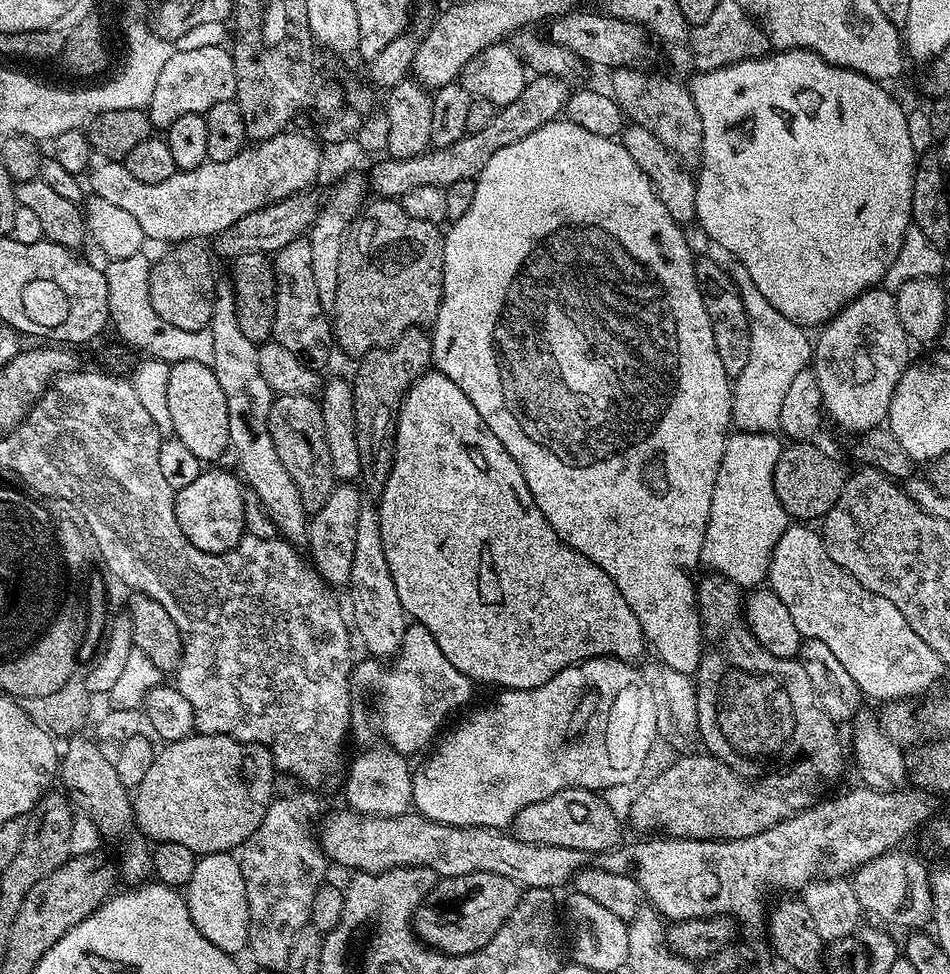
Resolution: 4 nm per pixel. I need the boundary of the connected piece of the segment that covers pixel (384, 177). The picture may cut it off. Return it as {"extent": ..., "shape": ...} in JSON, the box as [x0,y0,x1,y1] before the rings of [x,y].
{"extent":[370,74,570,198],"shape":[[[536,74],[525,83],[524,92],[507,106],[497,111],[496,117],[483,126],[482,130],[469,131],[462,138],[458,138],[458,142],[454,142],[445,148],[432,148],[427,152],[418,154],[414,158],[404,158],[402,160],[394,160],[384,158],[381,164],[376,164],[372,168],[372,182],[370,178],[370,188],[375,195],[380,198],[402,198],[410,190],[414,190],[414,186],[434,185],[439,188],[446,188],[448,185],[458,182],[459,180],[470,180],[480,175],[481,170],[486,166],[486,162],[490,162],[490,158],[494,154],[498,154],[498,150],[502,150],[506,146],[514,146],[514,142],[518,142],[522,138],[526,138],[530,134],[534,134],[534,130],[538,130],[542,126],[546,126],[552,120],[557,119],[565,111],[568,97],[570,95],[570,87],[568,88],[568,80],[547,74]]]}

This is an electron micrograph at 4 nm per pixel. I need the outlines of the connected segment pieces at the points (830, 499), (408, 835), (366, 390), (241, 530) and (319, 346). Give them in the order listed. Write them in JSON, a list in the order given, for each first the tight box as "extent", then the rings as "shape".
[{"extent":[773,442,846,522],"shape":[[[796,442],[793,448],[785,447],[773,476],[782,506],[800,522],[816,522],[823,518],[834,502],[838,502],[846,479],[846,471],[834,457],[827,456],[818,445],[808,443],[812,442]]]},{"extent":[318,810,590,890],"shape":[[[343,810],[332,812],[324,820],[320,832],[318,828],[318,843],[324,849],[329,861],[337,860],[351,870],[379,872],[389,868],[418,868],[431,870],[437,877],[457,876],[458,874],[502,874],[519,884],[521,889],[550,888],[559,890],[564,883],[571,881],[581,868],[590,864],[589,853],[570,850],[562,846],[542,846],[522,842],[516,836],[498,828],[479,828],[478,826],[450,826],[427,820],[419,812],[412,810],[399,818],[377,818],[361,816],[358,812]]]},{"extent":[351,326,432,494],"shape":[[[417,326],[404,331],[393,344],[387,348],[375,348],[359,357],[356,376],[351,377],[352,393],[354,394],[354,418],[356,419],[356,437],[360,447],[360,471],[363,487],[369,488],[373,494],[383,492],[388,475],[392,469],[392,459],[396,457],[396,419],[400,417],[400,406],[408,395],[413,384],[429,371],[432,364],[432,338],[423,327]]]},{"extent":[176,471,246,554],"shape":[[[201,471],[190,486],[176,492],[176,517],[182,534],[198,550],[218,554],[230,552],[240,545],[240,539],[246,535],[244,526],[244,488],[242,480],[235,471],[208,472]]]},{"extent":[271,238,334,366],"shape":[[[301,238],[290,242],[290,246],[282,246],[282,250],[271,257],[271,261],[276,275],[276,313],[272,327],[275,343],[286,346],[290,354],[300,357],[309,365],[320,366],[327,358],[328,351],[334,348],[334,324],[319,302],[310,240]]]}]

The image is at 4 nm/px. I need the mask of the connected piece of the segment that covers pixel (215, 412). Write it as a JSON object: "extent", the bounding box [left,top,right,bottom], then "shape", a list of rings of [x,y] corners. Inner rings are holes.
{"extent":[166,361,230,462],"shape":[[[184,361],[171,365],[166,395],[175,439],[182,441],[201,462],[216,460],[230,445],[230,418],[226,414],[226,394],[218,386],[211,367],[202,362]]]}

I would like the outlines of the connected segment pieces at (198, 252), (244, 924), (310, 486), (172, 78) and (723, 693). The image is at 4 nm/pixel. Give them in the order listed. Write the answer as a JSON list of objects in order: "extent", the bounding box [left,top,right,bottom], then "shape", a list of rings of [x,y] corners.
[{"extent":[148,242,218,331],"shape":[[[200,242],[177,243],[149,270],[148,299],[163,321],[181,330],[202,331],[212,323],[218,277],[212,273],[213,253],[209,249],[208,253],[202,245]]]},{"extent":[186,852,250,954],"shape":[[[219,852],[197,859],[194,878],[186,889],[188,913],[202,935],[214,942],[218,950],[229,954],[248,948],[250,910],[246,902],[246,882],[242,878],[239,859],[232,852]]]},{"extent":[268,393,336,512],"shape":[[[303,393],[277,395],[271,404],[268,425],[282,466],[298,486],[305,508],[315,512],[336,486],[332,448],[326,438],[325,419],[322,418],[319,401]]]},{"extent":[147,45,236,130],"shape":[[[221,45],[202,46],[198,49],[190,49],[187,46],[181,47],[181,52],[173,51],[166,58],[166,64],[158,75],[158,82],[154,85],[154,94],[147,106],[149,120],[152,121],[153,129],[167,130],[182,114],[206,113],[210,106],[218,102],[236,99],[236,79],[234,78],[234,62],[232,53],[227,47]]]},{"extent":[694,574,844,788],"shape":[[[707,574],[708,576],[699,577],[696,584],[696,602],[700,610],[700,623],[702,625],[702,651],[700,654],[700,666],[694,673],[694,683],[697,696],[697,724],[698,736],[704,739],[704,744],[711,755],[716,756],[730,770],[737,772],[744,780],[760,782],[763,776],[776,776],[776,780],[784,788],[804,788],[807,784],[812,784],[815,780],[836,780],[844,772],[844,748],[840,745],[840,736],[836,733],[838,728],[837,721],[834,721],[824,712],[823,706],[816,695],[816,690],[811,684],[810,676],[804,669],[803,664],[796,658],[778,658],[770,654],[754,638],[752,631],[748,629],[748,621],[744,618],[745,597],[742,589],[734,581],[717,574]]]}]

